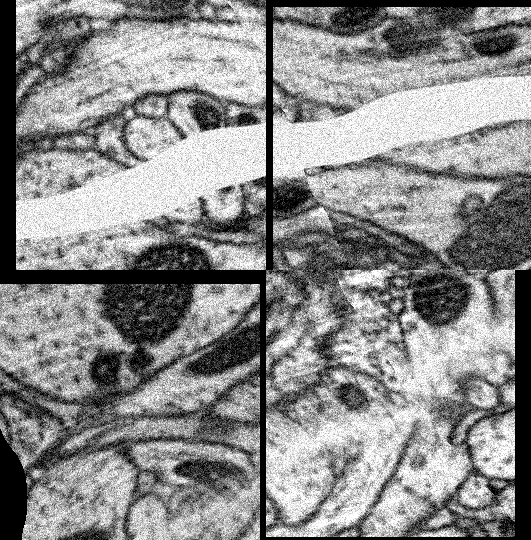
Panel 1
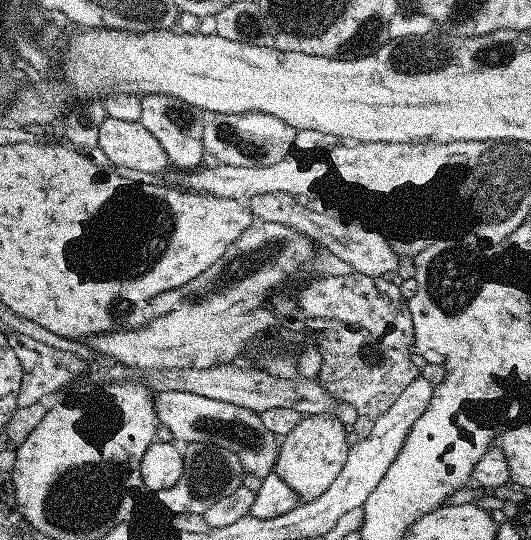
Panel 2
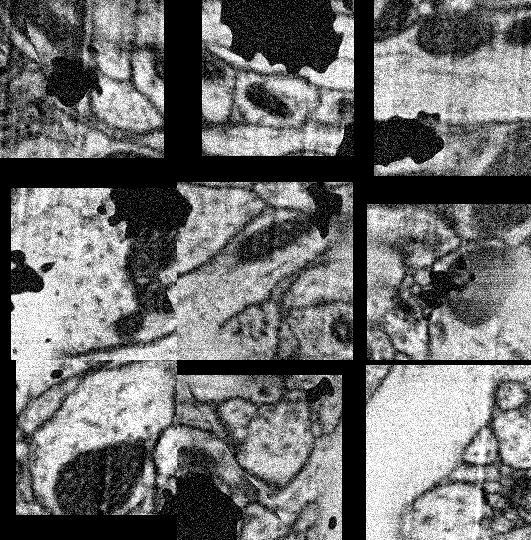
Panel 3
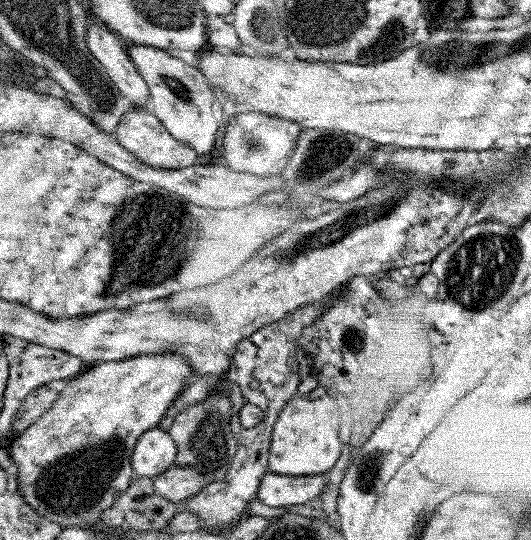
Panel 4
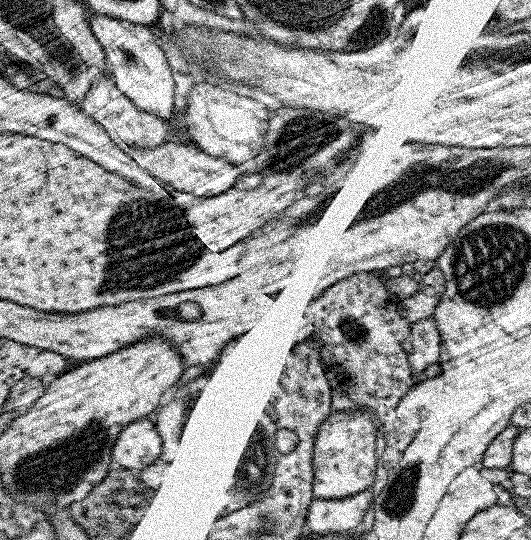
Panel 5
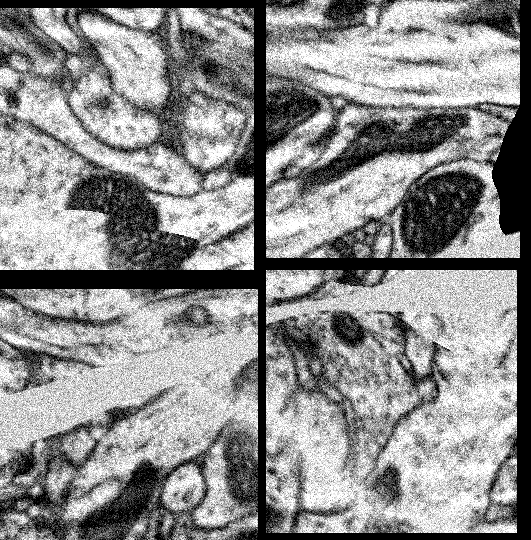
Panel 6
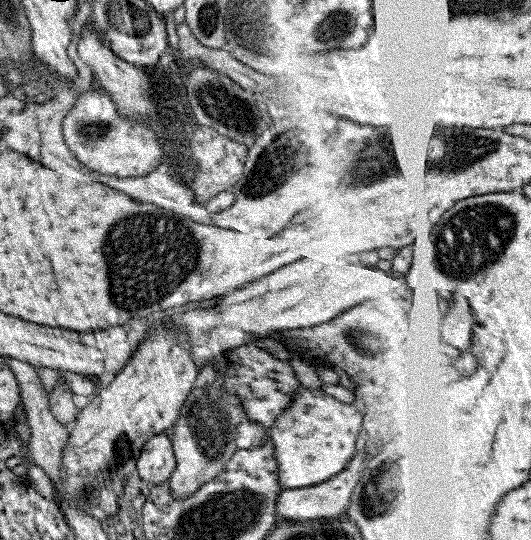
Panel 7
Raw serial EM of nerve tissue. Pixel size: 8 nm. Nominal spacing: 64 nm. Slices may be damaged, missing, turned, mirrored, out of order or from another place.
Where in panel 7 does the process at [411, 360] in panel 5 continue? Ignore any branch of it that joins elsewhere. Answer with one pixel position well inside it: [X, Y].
[456, 328]

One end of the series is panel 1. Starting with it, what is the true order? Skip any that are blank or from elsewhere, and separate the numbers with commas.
1, 2, 3, 4, 5, 6, 7

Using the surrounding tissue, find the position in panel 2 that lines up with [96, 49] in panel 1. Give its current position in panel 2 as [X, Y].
[68, 49]

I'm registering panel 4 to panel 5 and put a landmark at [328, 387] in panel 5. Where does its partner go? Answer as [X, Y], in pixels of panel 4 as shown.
[299, 366]

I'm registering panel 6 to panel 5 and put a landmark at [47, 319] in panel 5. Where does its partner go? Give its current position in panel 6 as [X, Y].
[76, 331]

